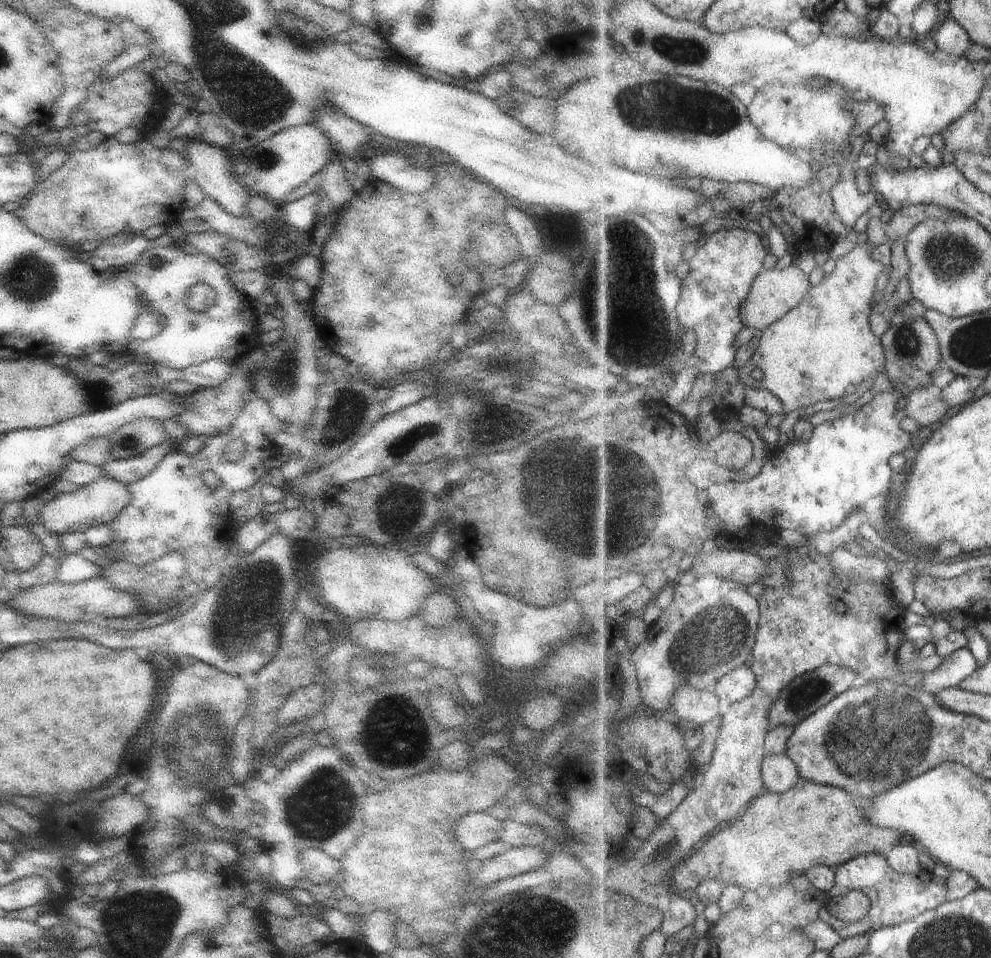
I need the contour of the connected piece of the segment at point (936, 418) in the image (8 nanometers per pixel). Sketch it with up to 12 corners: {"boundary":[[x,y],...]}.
{"boundary":[[929,385],[909,393],[902,416],[922,426],[943,422],[949,404]]}

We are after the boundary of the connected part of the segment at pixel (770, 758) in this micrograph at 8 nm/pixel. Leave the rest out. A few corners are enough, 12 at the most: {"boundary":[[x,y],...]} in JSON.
{"boundary":[[783,751],[766,755],[765,789],[784,793],[803,777]]}

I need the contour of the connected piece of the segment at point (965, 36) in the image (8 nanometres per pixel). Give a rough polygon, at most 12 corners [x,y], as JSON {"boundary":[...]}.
{"boundary":[[953,18],[929,36],[937,48],[965,57],[974,45]]}

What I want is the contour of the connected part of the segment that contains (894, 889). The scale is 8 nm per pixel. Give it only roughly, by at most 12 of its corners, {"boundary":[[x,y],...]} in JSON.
{"boundary":[[885,854],[836,867],[827,898],[859,889],[868,913],[820,918],[842,939],[896,925],[938,907],[947,879],[897,872]]}

